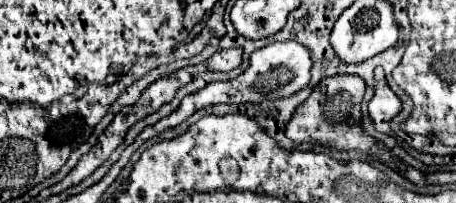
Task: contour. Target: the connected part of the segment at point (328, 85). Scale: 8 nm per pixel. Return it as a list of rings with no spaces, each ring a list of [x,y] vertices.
[[[331,76],[322,80],[312,94],[296,108],[290,122],[286,124],[286,136],[292,142],[320,142],[332,150],[370,150],[374,138],[366,136],[360,126],[360,102],[364,96],[364,80],[356,76]]]

